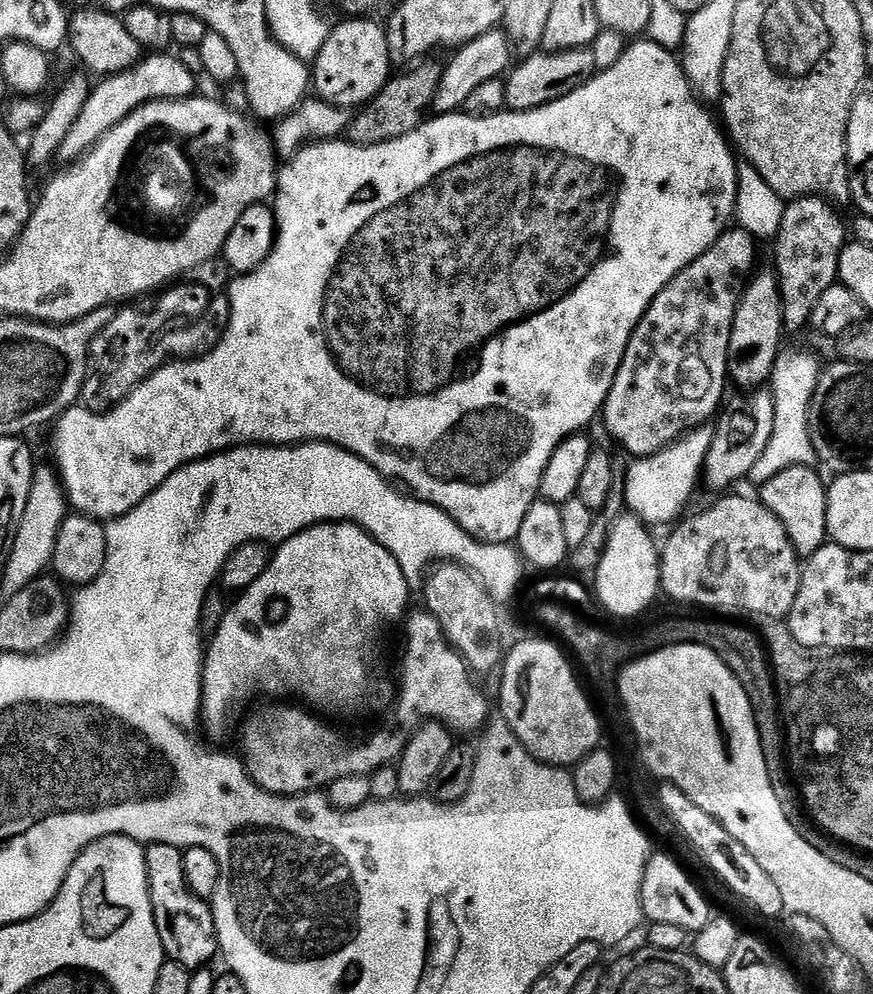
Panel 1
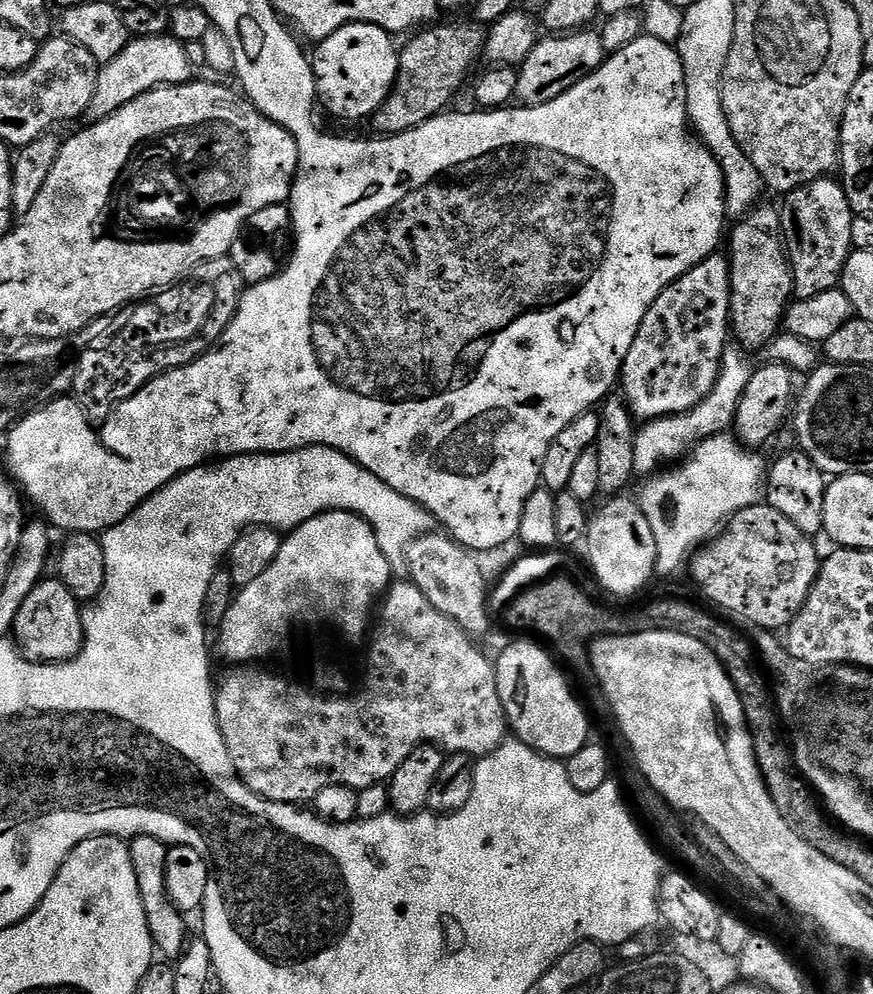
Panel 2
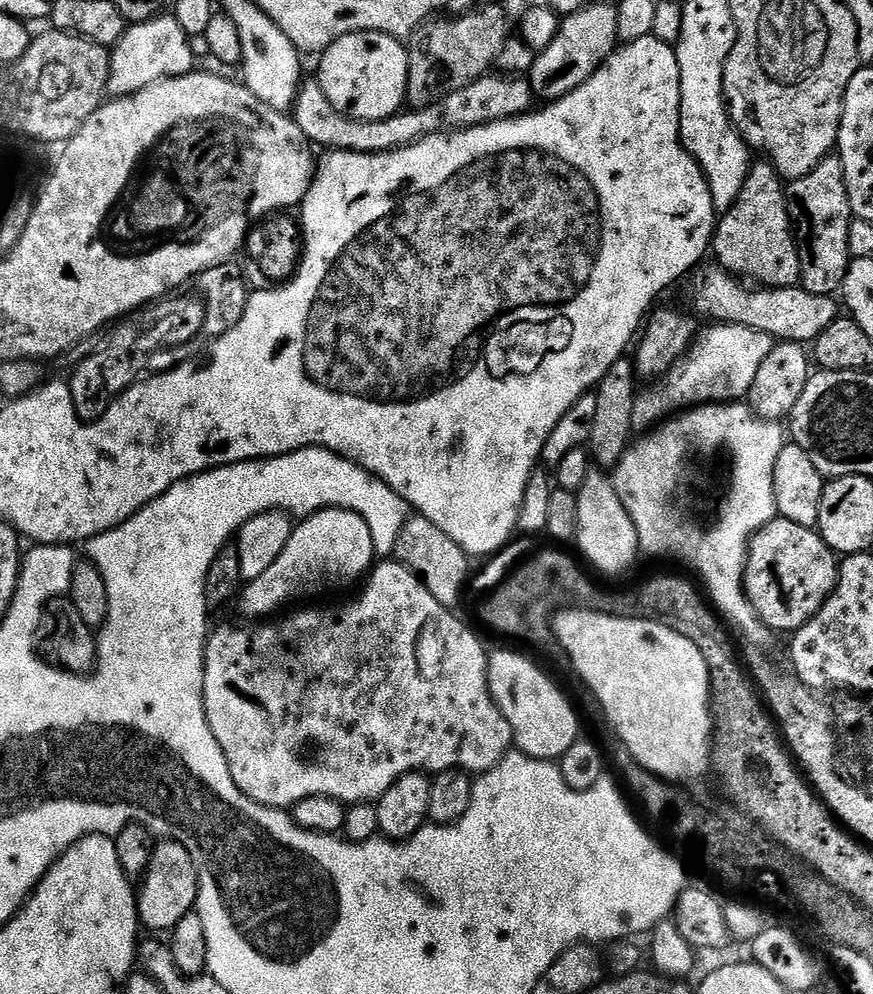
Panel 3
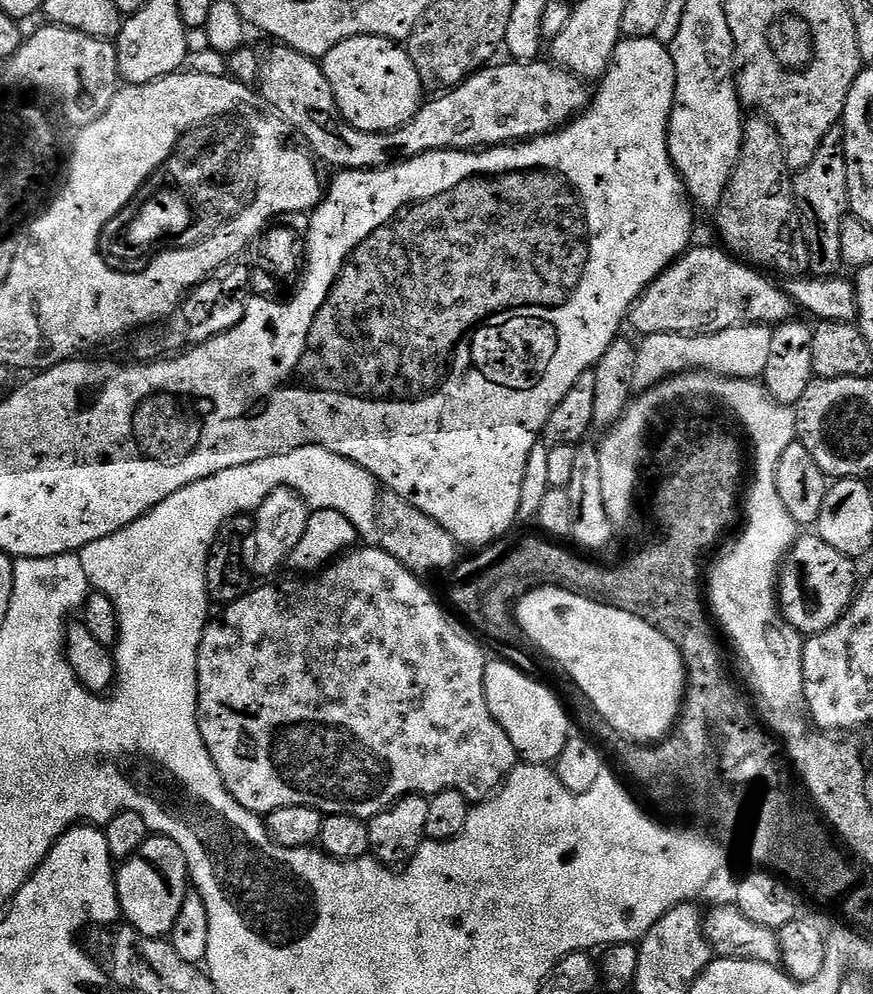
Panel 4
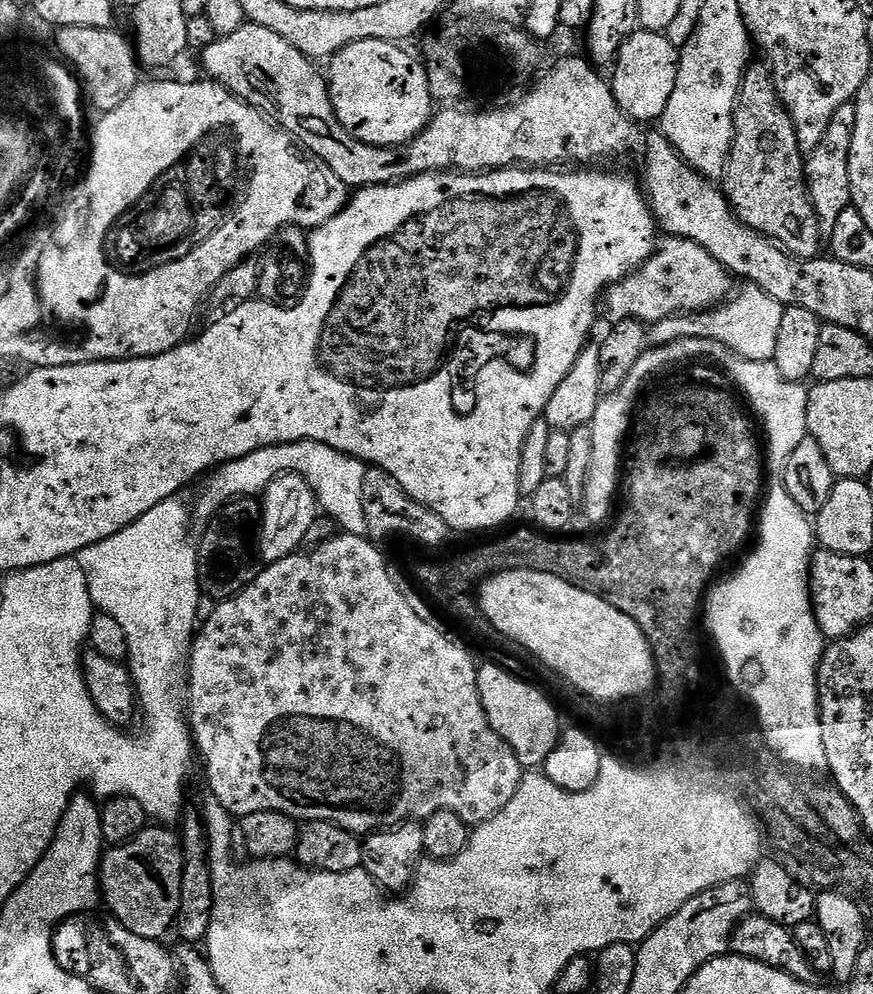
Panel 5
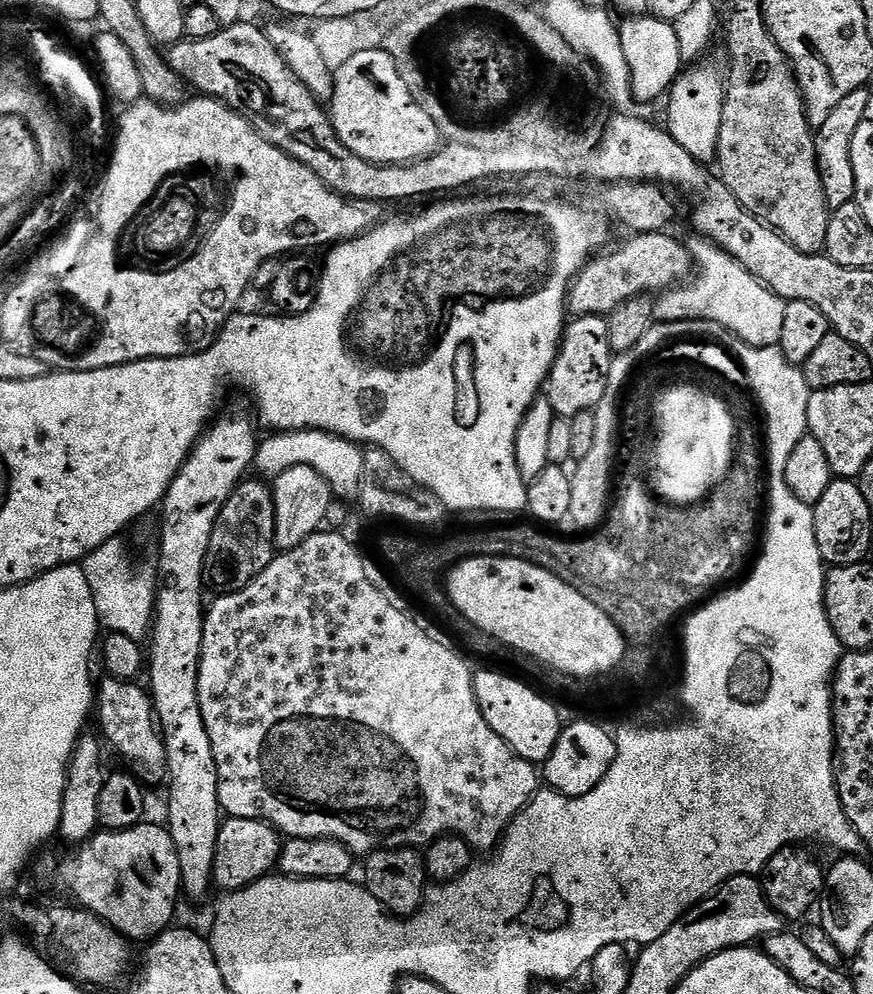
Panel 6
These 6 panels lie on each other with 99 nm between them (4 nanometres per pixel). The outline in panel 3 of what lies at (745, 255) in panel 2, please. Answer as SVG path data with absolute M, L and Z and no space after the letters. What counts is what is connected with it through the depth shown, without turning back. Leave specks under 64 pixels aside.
M771 162L763 163L753 163L738 202L717 219L710 252L713 257L716 255L719 267L737 278L747 278L766 288L794 288L800 282L800 259L788 213L786 184Z

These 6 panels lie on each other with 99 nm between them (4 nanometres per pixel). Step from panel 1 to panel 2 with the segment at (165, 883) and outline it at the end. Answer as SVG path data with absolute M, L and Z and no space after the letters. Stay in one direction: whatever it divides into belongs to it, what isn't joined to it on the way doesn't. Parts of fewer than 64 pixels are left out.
M134 836L128 844L130 862L134 862L134 878L138 878L138 894L146 910L146 922L152 935L152 942L157 953L171 958L179 958L184 953L190 939L185 913L172 905L166 890L166 858L169 845L163 844L153 836Z

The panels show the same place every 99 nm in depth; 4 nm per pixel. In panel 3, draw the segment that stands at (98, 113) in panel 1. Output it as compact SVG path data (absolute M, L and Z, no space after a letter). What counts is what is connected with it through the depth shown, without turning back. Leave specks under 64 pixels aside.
M161 14L153 20L125 27L124 36L110 52L107 95L112 98L129 96L159 80L184 76L193 68L188 35L178 26L175 15Z

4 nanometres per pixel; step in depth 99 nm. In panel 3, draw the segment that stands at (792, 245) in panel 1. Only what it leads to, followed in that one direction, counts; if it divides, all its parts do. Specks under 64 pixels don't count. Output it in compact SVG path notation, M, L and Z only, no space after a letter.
M830 154L810 174L786 184L788 213L796 233L800 259L799 287L810 294L835 297L843 289L850 257L848 239L853 222L850 198L846 194L846 174L839 155Z

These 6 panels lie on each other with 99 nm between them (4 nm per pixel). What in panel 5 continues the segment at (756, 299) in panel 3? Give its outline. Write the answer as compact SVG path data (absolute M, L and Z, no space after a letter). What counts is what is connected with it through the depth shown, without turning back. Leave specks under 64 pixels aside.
M668 236L659 241L647 262L608 289L602 308L608 311L609 321L638 320L651 326L672 316L706 312L725 303L733 295L732 283L732 273L726 271L722 262L710 258L698 242Z

